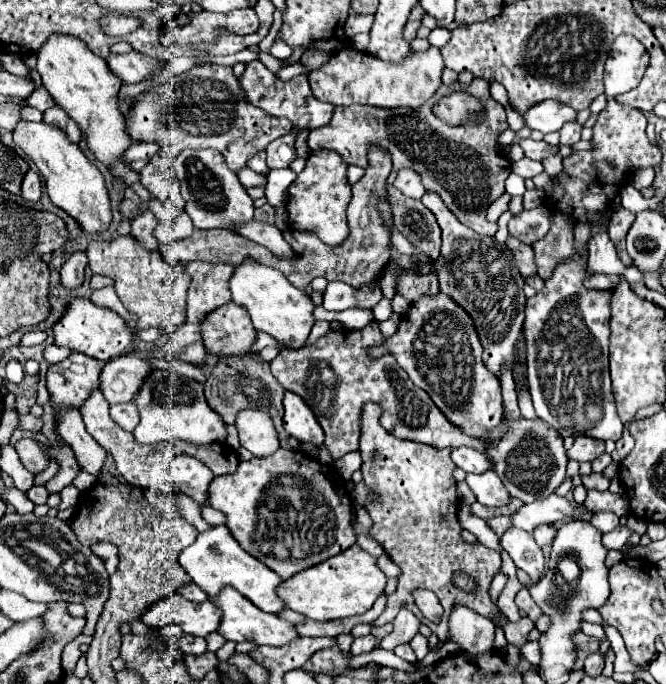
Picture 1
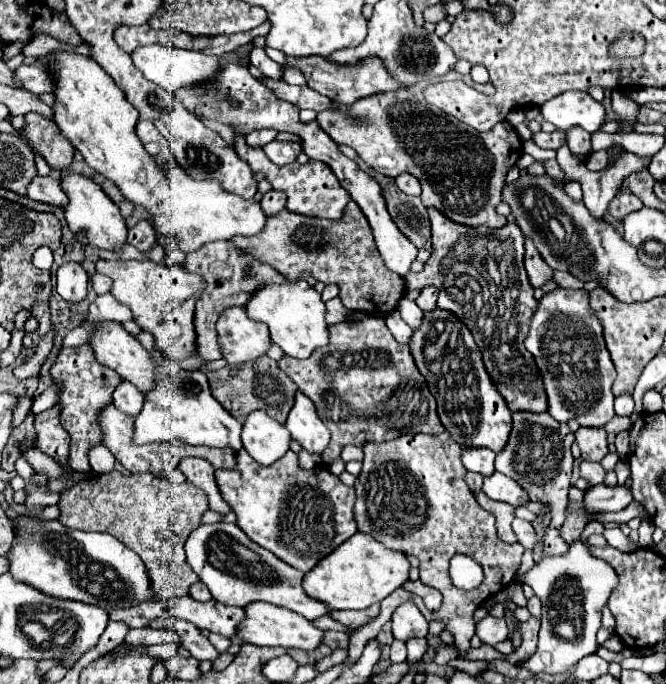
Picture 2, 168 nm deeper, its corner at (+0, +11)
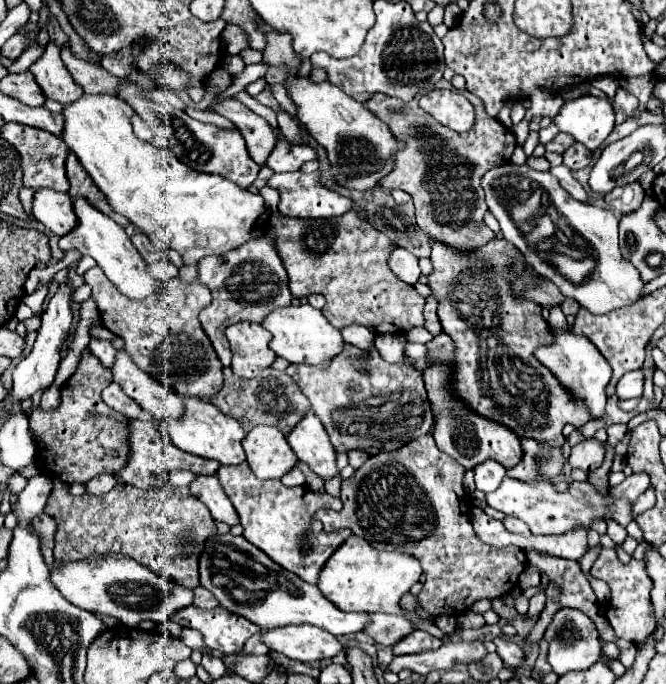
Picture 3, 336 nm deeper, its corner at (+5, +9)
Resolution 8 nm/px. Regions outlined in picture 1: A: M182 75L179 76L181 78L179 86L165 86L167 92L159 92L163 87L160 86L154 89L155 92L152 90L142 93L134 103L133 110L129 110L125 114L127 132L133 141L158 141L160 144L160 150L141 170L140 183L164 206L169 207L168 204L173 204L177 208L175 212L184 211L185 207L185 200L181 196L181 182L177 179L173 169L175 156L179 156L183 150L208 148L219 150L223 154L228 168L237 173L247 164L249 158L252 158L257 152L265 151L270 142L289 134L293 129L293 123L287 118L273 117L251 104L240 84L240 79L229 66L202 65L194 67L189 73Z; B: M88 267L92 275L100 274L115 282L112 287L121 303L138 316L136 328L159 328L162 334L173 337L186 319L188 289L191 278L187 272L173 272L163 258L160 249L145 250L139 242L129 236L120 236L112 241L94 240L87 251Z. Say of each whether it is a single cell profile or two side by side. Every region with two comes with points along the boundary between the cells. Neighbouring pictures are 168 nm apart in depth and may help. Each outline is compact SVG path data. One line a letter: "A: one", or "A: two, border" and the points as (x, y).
A: one
B: one

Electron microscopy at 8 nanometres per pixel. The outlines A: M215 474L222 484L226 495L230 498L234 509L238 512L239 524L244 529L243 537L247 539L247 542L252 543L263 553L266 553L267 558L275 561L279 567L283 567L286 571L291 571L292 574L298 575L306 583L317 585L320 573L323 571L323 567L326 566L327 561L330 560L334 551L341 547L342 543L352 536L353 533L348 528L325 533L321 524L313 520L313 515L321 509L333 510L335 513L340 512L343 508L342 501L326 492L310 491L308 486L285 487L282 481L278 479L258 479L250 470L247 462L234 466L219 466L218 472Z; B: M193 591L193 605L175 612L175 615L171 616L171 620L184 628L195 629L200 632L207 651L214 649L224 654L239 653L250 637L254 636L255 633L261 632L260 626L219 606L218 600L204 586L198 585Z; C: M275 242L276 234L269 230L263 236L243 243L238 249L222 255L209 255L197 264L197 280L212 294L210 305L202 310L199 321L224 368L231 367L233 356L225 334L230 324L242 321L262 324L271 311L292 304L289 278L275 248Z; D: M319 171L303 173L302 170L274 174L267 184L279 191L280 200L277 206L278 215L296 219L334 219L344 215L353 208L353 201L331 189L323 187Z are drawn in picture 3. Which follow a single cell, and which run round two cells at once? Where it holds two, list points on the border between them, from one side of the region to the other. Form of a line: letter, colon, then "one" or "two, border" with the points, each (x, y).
A: one
B: two, border (193, 604), (204, 609), (218, 606)
C: one
D: one

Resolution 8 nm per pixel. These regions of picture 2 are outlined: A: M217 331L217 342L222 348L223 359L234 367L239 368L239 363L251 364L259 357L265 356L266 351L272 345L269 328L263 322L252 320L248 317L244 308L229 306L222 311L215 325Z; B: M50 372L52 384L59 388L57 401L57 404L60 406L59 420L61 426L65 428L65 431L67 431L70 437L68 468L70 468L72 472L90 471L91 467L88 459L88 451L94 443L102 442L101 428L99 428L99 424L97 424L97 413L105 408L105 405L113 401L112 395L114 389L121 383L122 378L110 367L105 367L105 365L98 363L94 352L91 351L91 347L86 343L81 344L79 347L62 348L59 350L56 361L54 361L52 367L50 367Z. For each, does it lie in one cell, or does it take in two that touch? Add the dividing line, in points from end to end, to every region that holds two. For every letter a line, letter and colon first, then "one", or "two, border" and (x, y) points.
A: one
B: one

